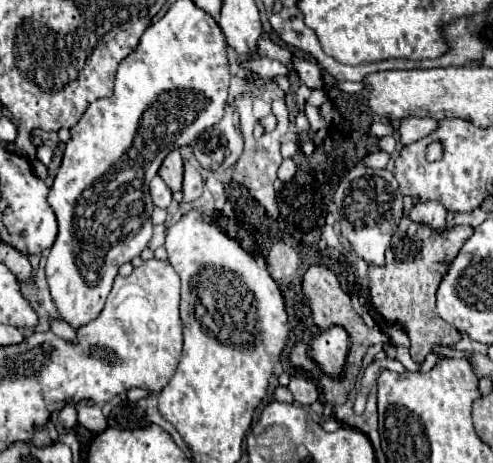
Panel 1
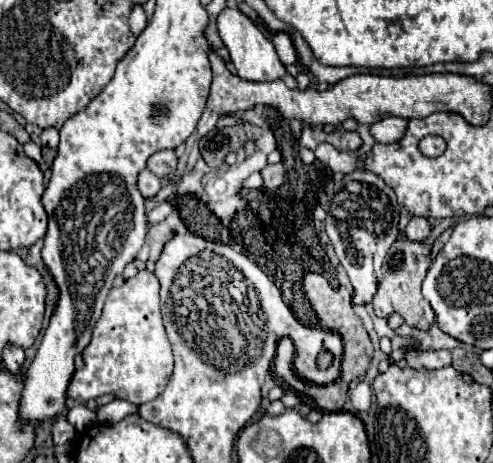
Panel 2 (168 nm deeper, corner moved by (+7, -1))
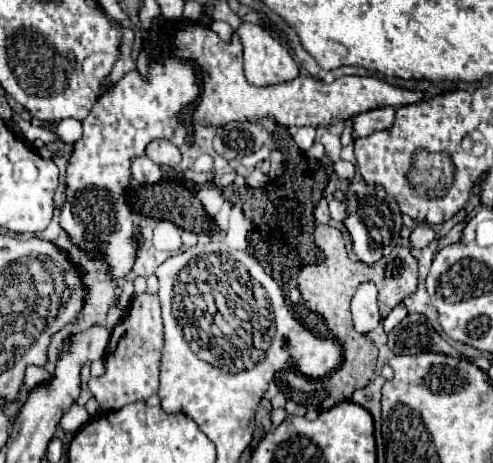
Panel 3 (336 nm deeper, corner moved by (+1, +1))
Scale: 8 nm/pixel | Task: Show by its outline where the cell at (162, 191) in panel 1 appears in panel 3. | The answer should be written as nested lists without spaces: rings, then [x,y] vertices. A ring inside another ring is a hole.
[[[140,156],[132,162],[132,176],[136,184],[158,184],[162,180],[162,170],[148,156]]]

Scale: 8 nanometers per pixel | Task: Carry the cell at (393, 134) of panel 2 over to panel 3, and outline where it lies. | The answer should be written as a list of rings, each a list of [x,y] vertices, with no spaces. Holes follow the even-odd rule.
[[[390,106],[358,114],[356,118],[352,118],[354,132],[360,138],[360,136],[370,136],[374,132],[386,130],[386,128],[390,128],[390,124],[394,124],[394,116],[396,116],[396,110]]]

